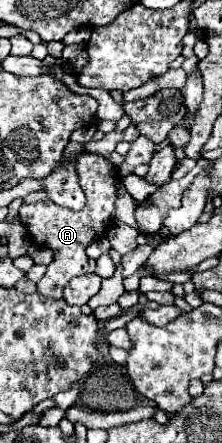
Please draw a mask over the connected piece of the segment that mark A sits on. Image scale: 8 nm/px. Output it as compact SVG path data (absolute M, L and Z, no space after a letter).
M83 152L81 156L77 156L75 168L77 168L77 174L79 174L79 184L81 184L81 188L87 196L87 204L85 204L83 210L75 212L75 210L69 210L69 208L59 208L51 200L49 202L37 202L37 204L23 204L19 208L19 218L25 224L31 242L35 246L43 246L43 248L49 248L53 252L53 262L47 266L47 272L43 276L43 280L37 282L37 292L43 294L43 296L51 296L51 298L63 298L63 288L67 286L67 282L73 276L79 276L79 274L87 272L87 260L89 258L87 258L85 250L95 238L101 238L111 228L113 212L115 212L115 200L119 198L119 194L117 194L117 168L107 158L103 158L99 154L93 154L93 152Z

